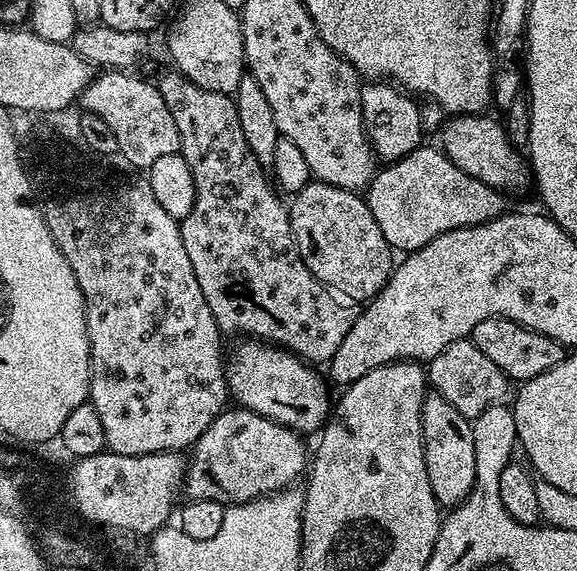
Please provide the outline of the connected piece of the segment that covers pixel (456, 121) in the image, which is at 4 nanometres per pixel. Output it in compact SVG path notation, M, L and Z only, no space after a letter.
M477 113L451 116L440 129L442 152L465 174L490 188L499 191L531 188L532 170L523 150L511 140L501 120L493 121L486 116Z

